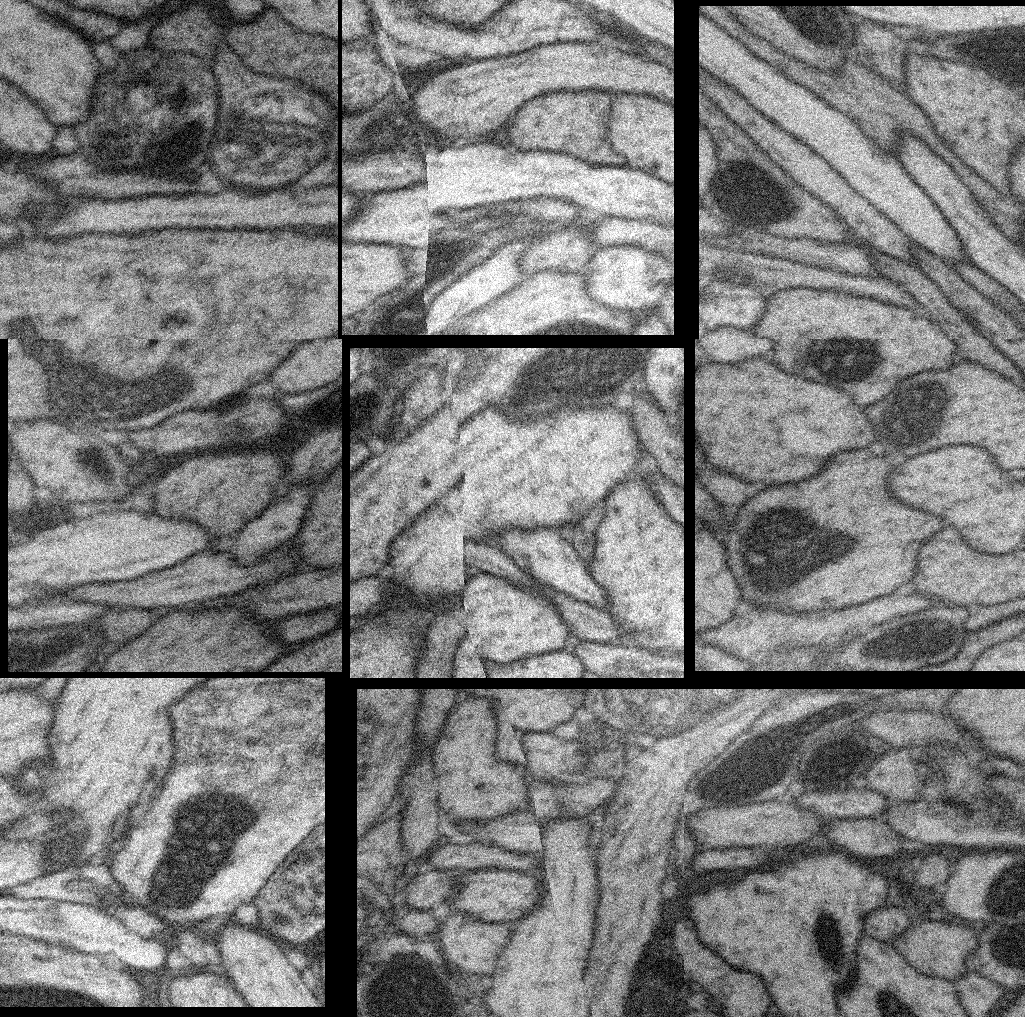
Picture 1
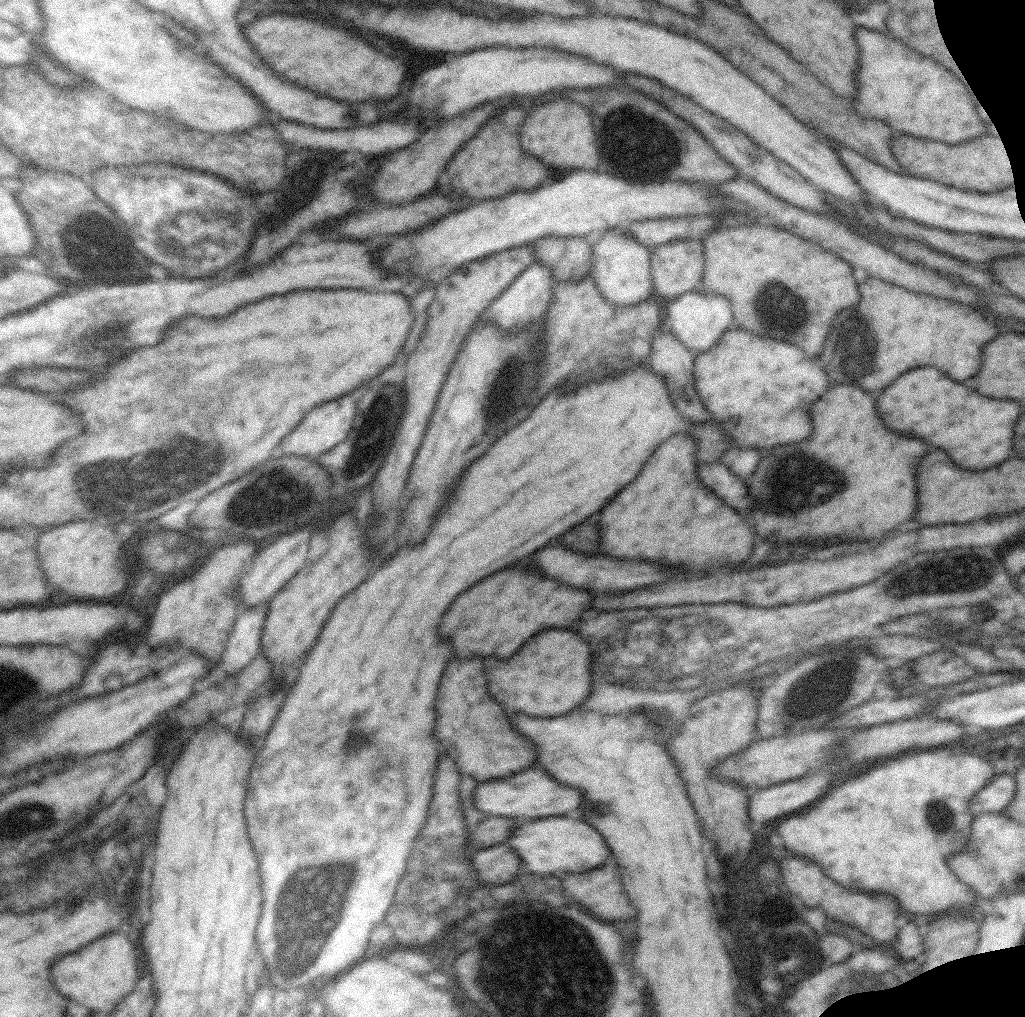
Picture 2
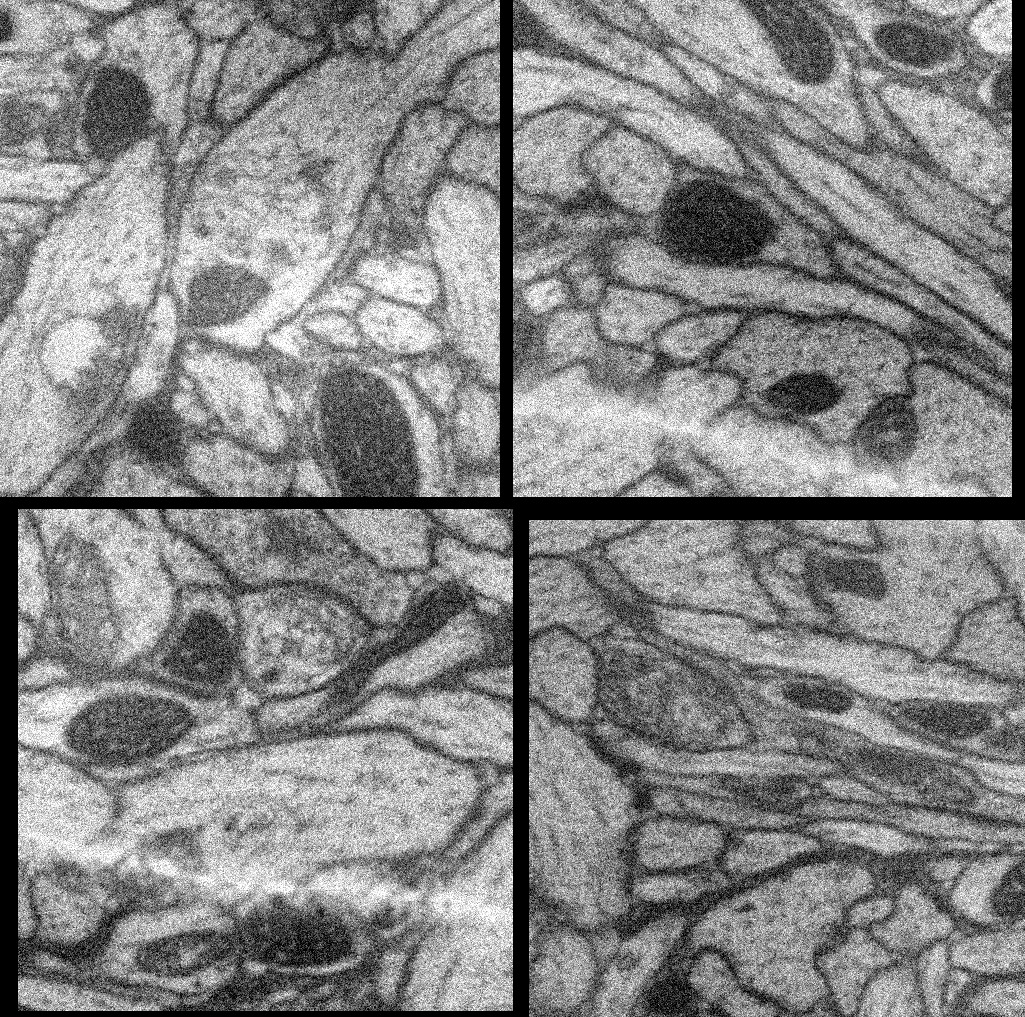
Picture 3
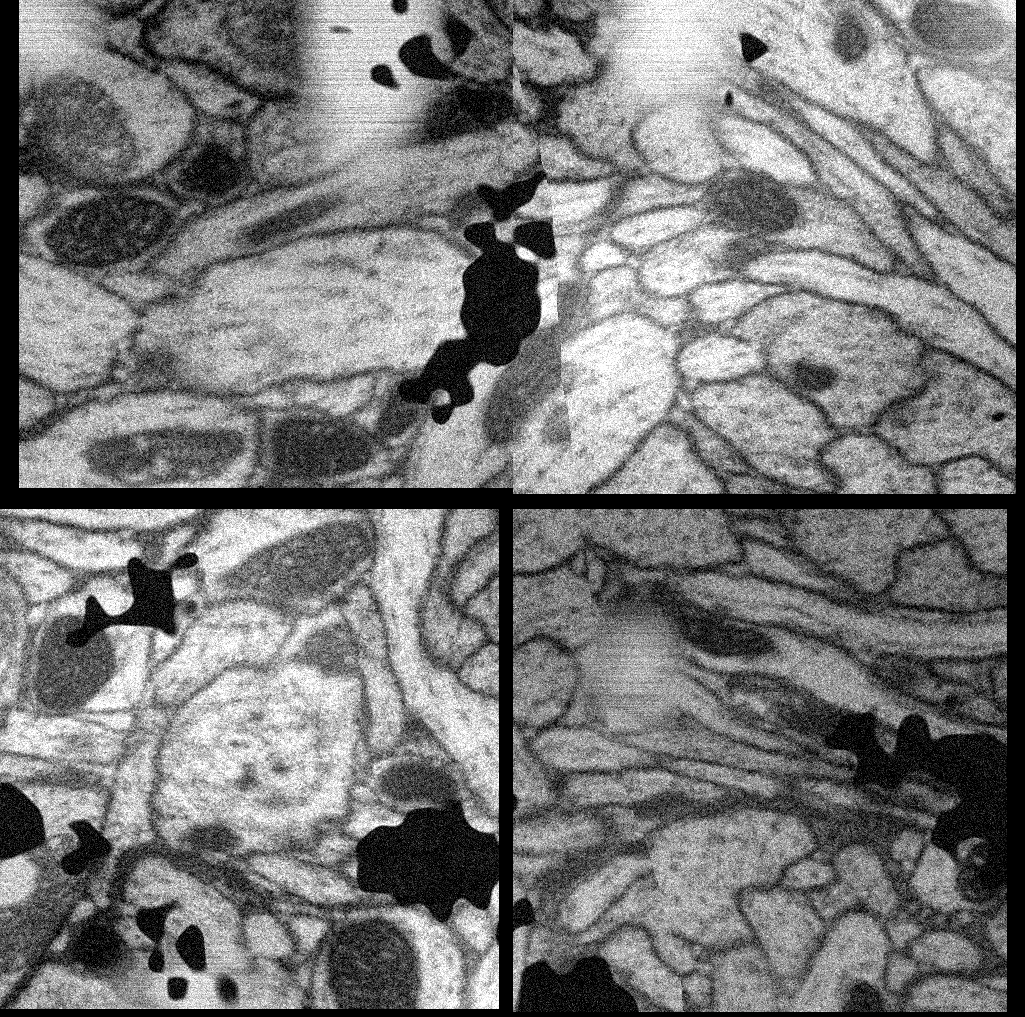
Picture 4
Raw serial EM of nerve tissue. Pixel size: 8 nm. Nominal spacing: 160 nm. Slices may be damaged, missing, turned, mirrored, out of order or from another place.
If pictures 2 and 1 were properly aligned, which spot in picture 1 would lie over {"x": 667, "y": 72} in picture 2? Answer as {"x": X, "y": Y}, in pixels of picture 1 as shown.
{"x": 821, "y": 151}

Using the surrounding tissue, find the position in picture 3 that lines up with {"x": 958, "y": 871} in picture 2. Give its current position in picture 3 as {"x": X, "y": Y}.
{"x": 840, "y": 987}

